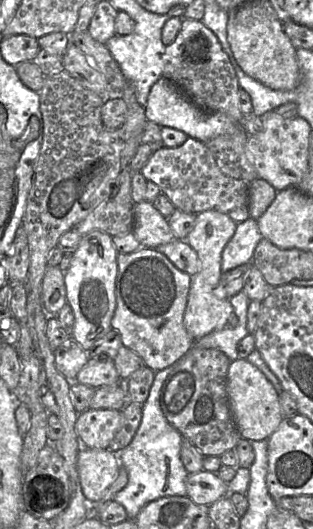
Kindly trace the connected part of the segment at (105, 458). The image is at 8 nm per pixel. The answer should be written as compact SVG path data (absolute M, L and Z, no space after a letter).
M81 447L77 470L83 495L88 504L98 502L115 481L120 468L118 455L109 449Z

